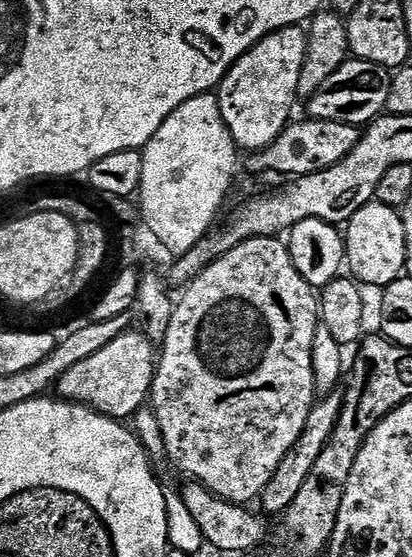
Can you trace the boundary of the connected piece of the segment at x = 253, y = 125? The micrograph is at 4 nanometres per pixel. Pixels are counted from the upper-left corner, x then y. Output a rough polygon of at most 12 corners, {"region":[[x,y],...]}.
{"region":[[271,31],[224,74],[222,121],[241,152],[293,118],[308,36]]}

